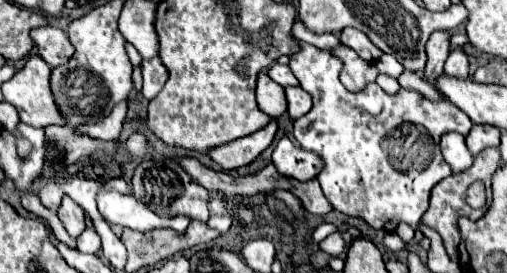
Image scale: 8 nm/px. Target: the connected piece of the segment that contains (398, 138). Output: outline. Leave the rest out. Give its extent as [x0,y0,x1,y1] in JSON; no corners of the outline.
[288,40,472,232]

